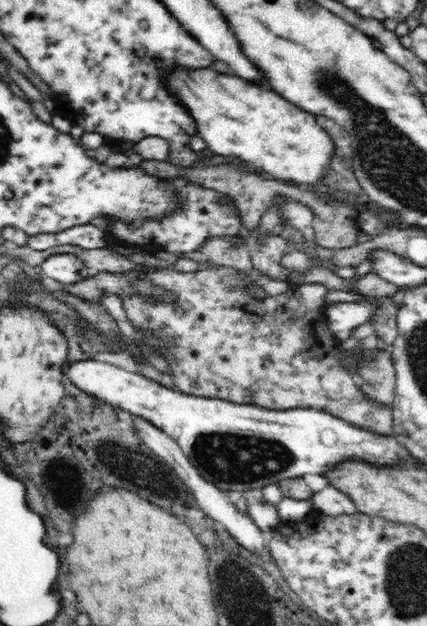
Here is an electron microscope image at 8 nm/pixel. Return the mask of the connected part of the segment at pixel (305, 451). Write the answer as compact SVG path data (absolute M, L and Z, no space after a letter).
M95 359L67 361L64 374L79 390L160 428L177 441L203 479L223 490L263 489L267 484L277 485L283 479L302 478L304 474L325 476L327 468L346 460L394 465L411 459L393 435L368 431L323 409L268 409L191 396Z

